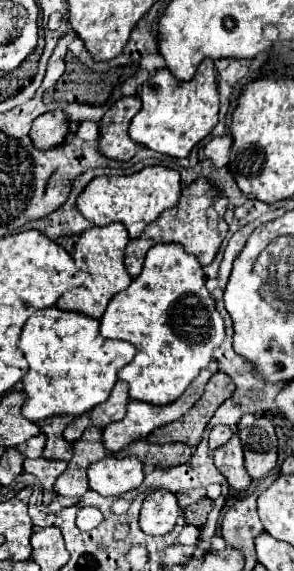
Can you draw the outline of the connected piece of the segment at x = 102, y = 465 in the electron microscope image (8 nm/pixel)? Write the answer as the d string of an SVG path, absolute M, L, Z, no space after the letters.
M104 457L88 469L90 489L104 497L120 497L138 489L144 481L142 463L136 457Z

